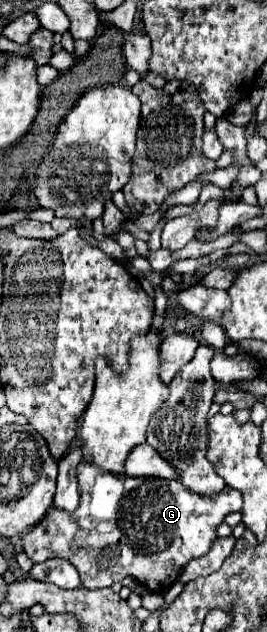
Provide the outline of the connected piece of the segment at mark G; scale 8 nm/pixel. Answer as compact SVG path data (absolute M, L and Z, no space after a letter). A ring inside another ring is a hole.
M91 459L77 465L77 485L81 495L79 507L71 513L49 509L21 541L33 563L53 557L71 561L85 589L111 587L111 583L131 575L151 591L167 591L191 559L209 553L225 515L239 511L243 505L241 493L229 487L223 487L213 497L191 493L175 479L109 473L99 469ZM151 539L155 539L157 547L151 547ZM111 555L119 555L119 559L113 559L119 565L111 567Z

